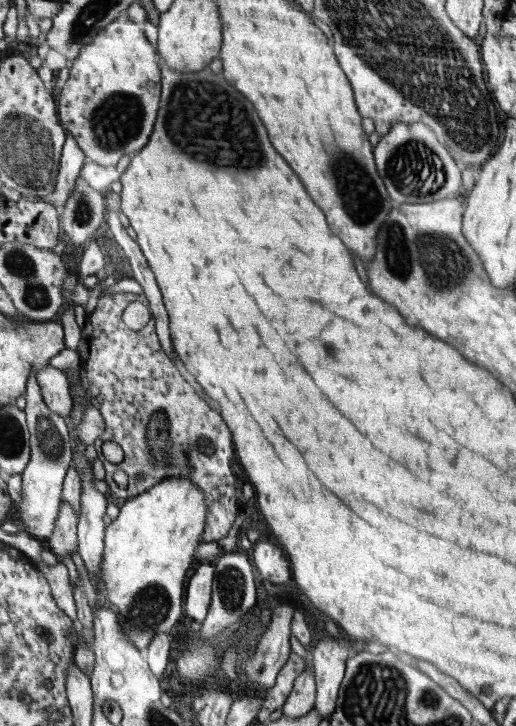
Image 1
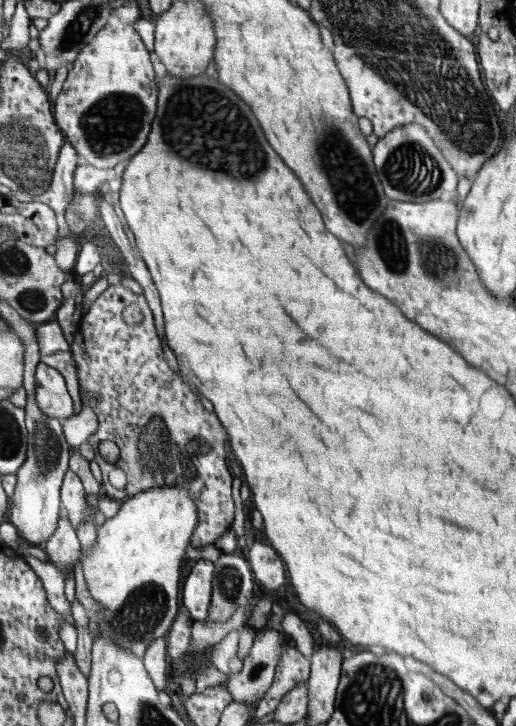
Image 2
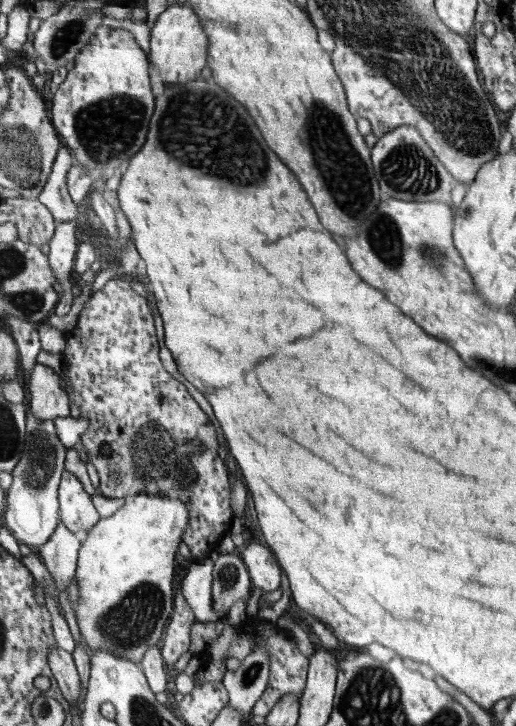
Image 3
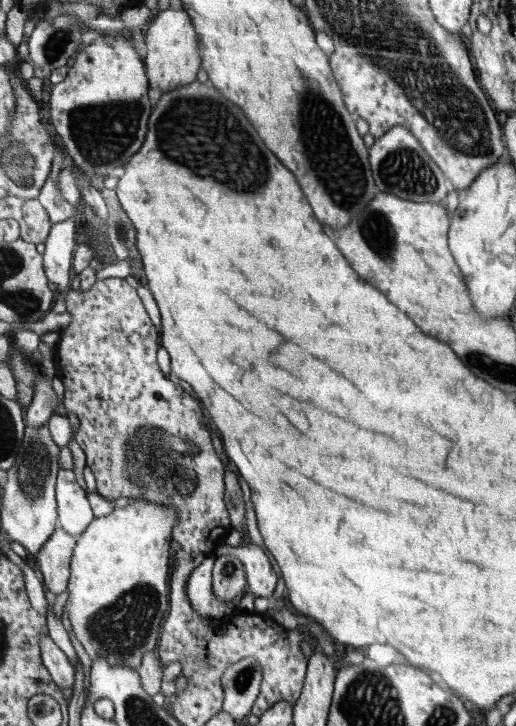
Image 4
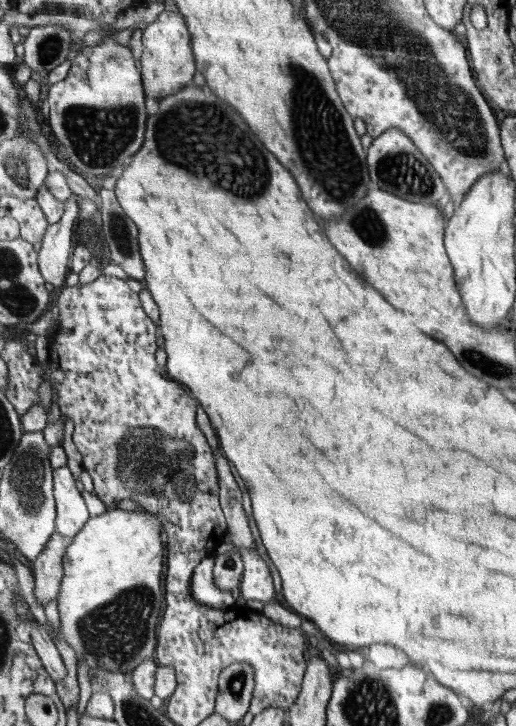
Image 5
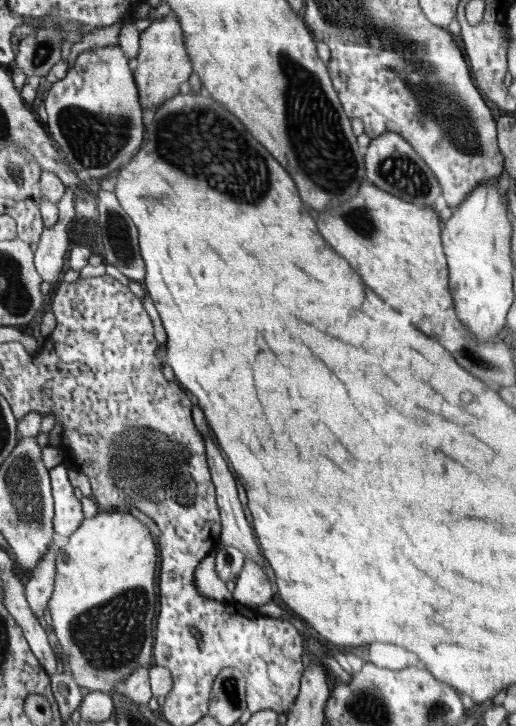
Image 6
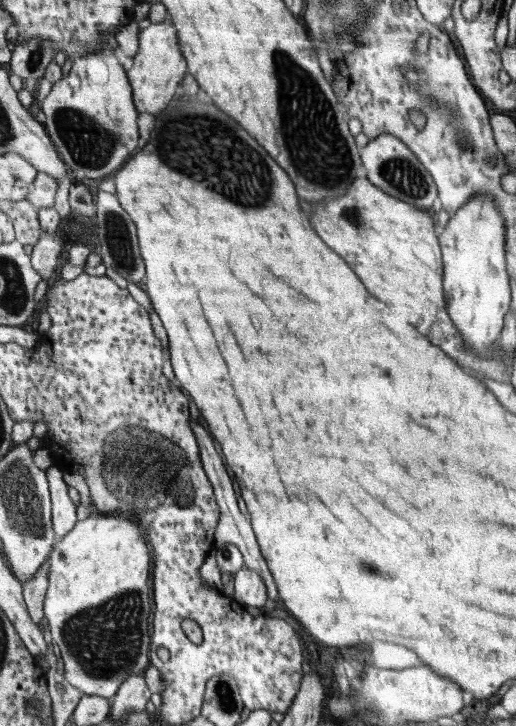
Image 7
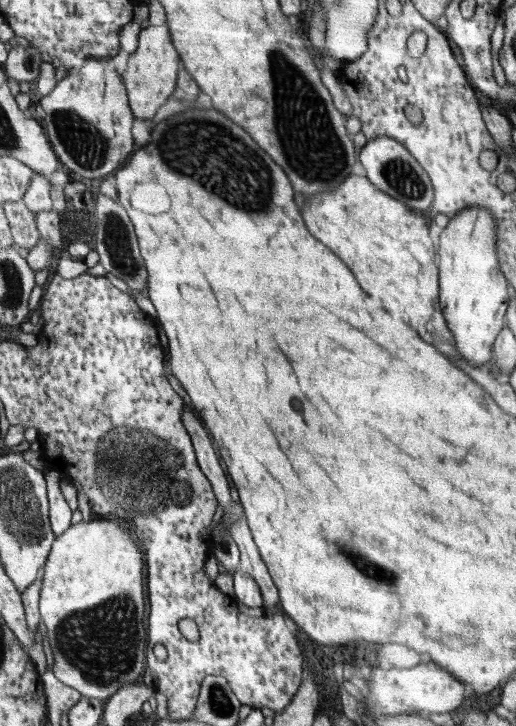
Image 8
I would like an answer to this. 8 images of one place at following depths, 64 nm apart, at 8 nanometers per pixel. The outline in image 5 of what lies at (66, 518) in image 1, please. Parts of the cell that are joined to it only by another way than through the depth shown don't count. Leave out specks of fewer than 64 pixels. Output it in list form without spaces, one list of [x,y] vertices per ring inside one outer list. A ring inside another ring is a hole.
[[[56,532],[37,560],[33,562],[34,596],[42,606],[49,609],[60,593],[64,578],[63,558],[69,545],[64,538]]]

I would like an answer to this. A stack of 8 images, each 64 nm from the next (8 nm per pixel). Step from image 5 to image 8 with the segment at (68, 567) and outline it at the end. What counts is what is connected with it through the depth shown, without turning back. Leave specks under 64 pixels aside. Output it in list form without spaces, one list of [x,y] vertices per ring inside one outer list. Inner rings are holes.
[[[94,516],[91,520],[70,526],[62,535],[57,536],[57,541],[53,542],[53,548],[50,549],[49,558],[45,562],[42,578],[42,591],[40,591],[40,601],[38,601],[38,609],[41,614],[40,629],[48,636],[48,642],[50,642],[54,655],[53,671],[60,682],[78,690],[82,697],[107,701],[118,689],[132,684],[132,680],[138,680],[146,668],[146,640],[148,640],[146,612],[148,612],[148,606],[146,606],[146,590],[144,590],[144,554],[140,546],[134,542],[134,538],[130,540],[128,524],[124,524],[124,528],[120,530],[120,522]]]

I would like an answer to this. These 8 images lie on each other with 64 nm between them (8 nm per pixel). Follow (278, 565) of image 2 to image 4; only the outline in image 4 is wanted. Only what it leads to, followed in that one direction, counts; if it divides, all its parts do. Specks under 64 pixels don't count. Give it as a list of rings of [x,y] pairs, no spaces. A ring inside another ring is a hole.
[[[254,543],[238,547],[226,544],[222,547],[221,553],[236,555],[242,561],[247,578],[245,594],[272,600],[272,594],[278,582],[278,574],[274,571],[268,554],[262,548]]]

